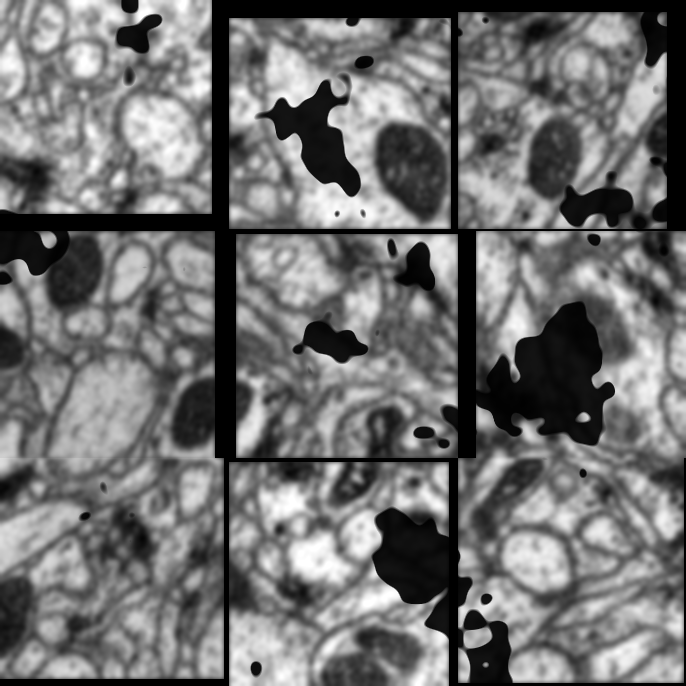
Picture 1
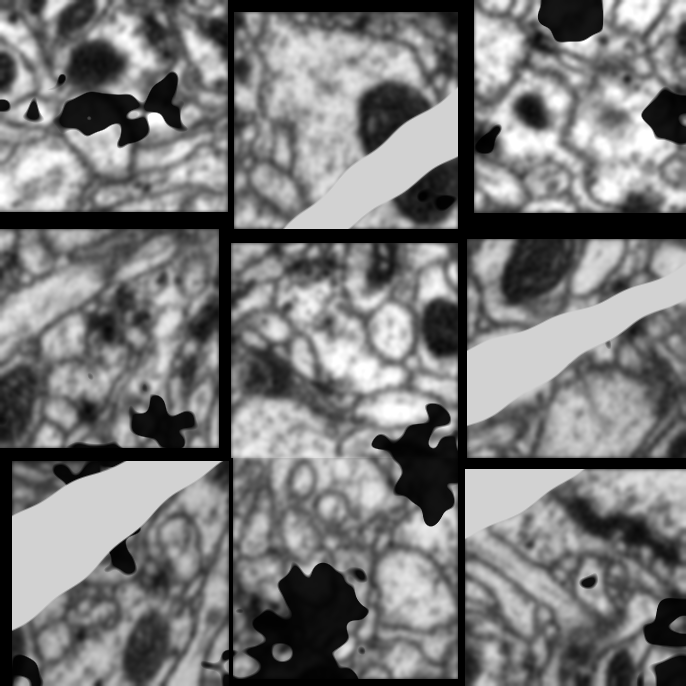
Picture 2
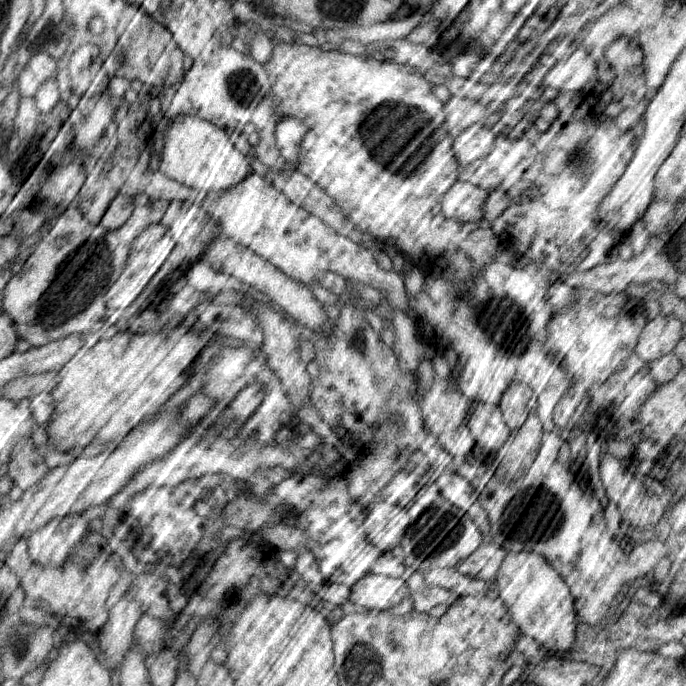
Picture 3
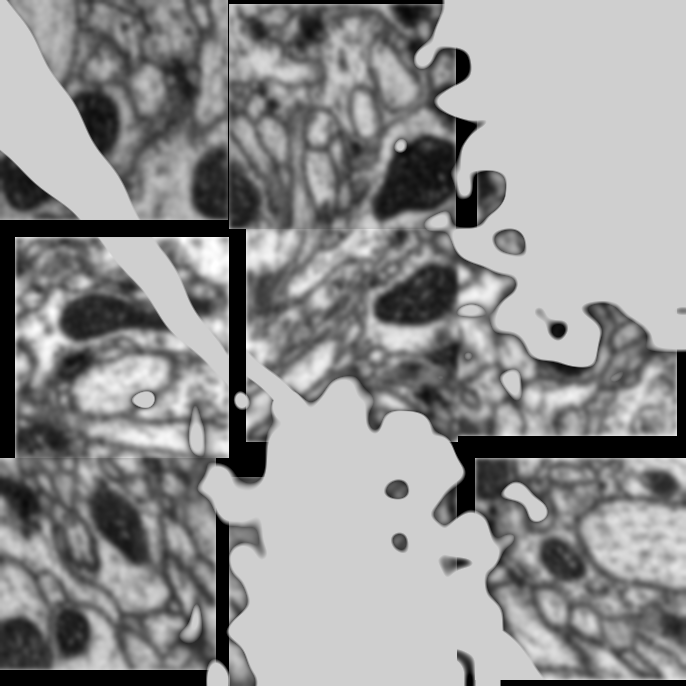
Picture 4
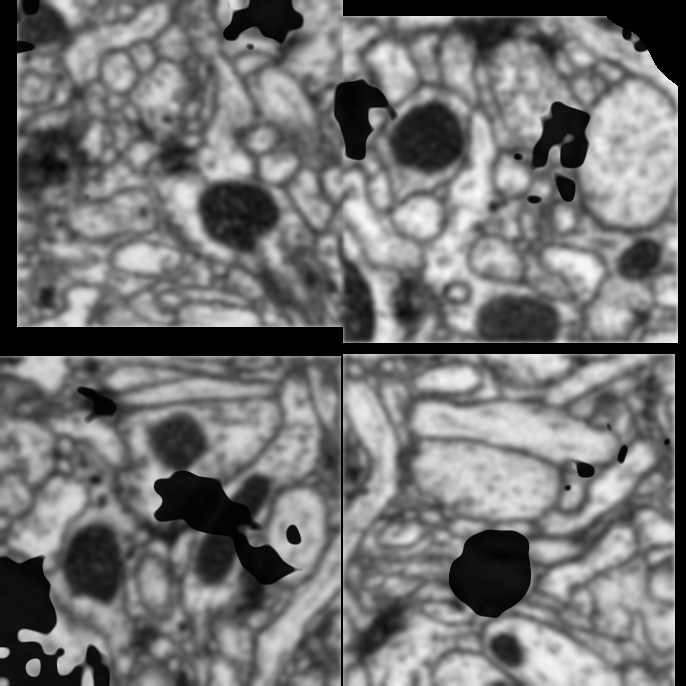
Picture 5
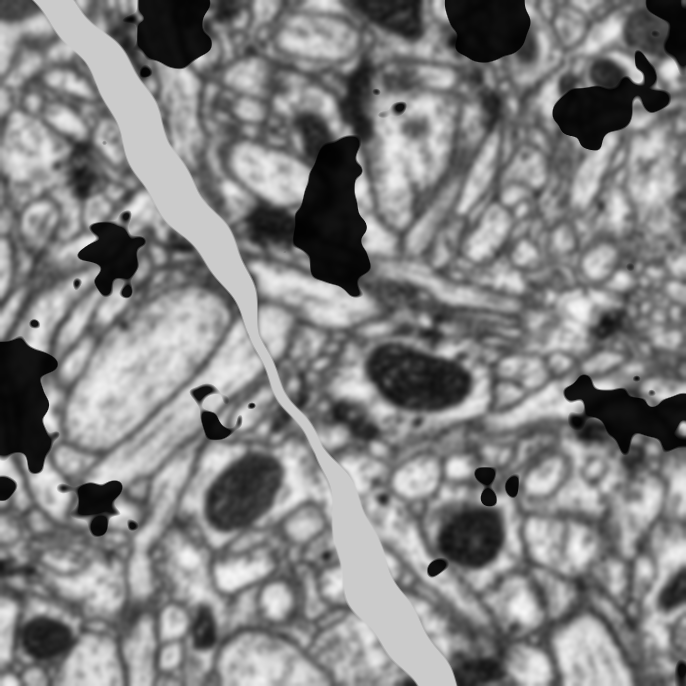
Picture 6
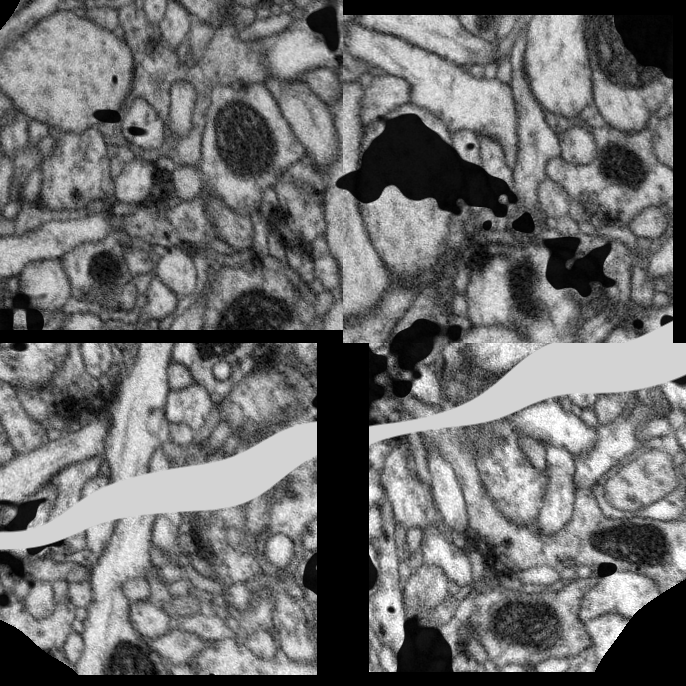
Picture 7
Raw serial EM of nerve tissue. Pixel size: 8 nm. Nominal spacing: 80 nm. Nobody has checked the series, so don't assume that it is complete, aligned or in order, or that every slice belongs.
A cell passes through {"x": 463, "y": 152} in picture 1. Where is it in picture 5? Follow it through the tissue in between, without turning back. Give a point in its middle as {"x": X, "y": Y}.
{"x": 128, "y": 377}

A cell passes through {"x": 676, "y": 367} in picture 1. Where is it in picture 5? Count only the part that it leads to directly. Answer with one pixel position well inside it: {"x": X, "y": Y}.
{"x": 118, "y": 72}

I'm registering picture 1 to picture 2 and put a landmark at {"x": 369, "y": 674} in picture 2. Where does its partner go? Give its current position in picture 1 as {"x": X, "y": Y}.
{"x": 128, "y": 245}

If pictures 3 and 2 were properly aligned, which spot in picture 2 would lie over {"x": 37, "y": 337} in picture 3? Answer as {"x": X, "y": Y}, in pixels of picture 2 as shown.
{"x": 500, "y": 315}

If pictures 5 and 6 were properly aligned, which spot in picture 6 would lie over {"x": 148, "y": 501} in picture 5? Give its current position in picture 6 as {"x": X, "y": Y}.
{"x": 391, "y": 69}

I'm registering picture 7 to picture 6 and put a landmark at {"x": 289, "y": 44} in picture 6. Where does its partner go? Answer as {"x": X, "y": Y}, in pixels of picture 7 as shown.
{"x": 648, "y": 466}

